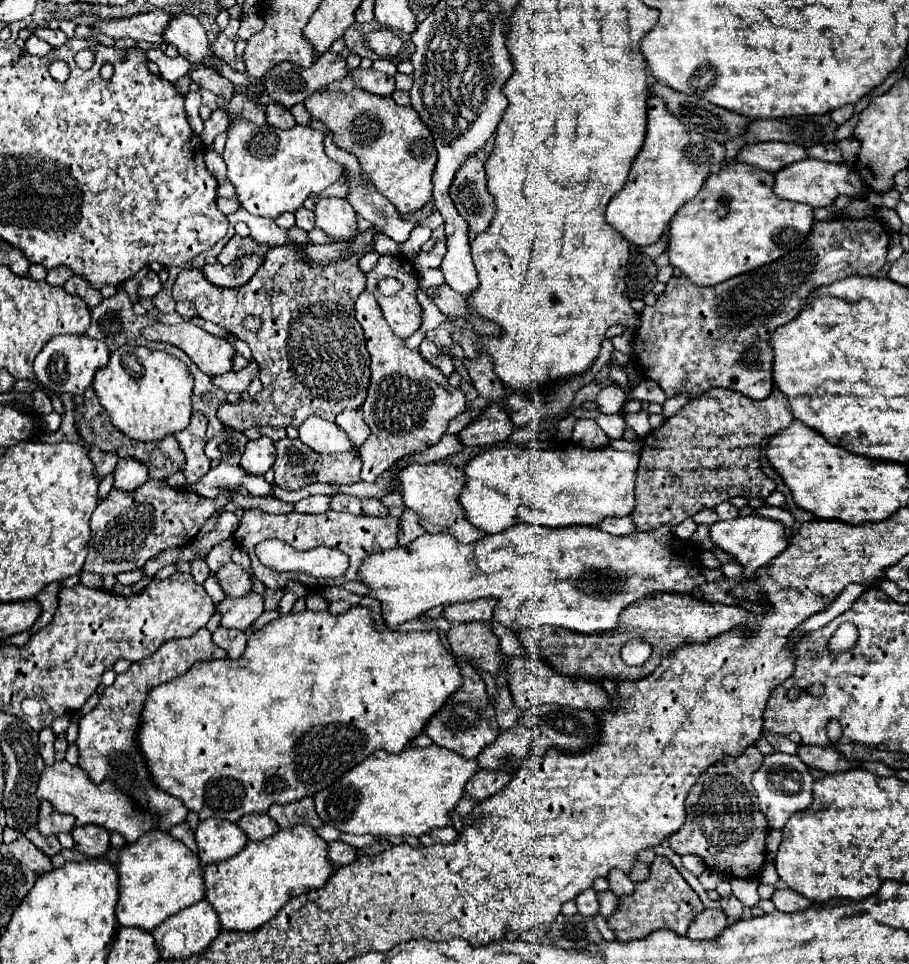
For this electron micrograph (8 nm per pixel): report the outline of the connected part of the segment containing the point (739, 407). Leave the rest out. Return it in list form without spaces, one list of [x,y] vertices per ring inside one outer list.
[[[710,388],[702,396],[694,398],[676,416],[664,420],[664,424],[658,430],[652,430],[642,442],[636,478],[636,506],[632,512],[636,528],[640,532],[652,532],[662,524],[676,526],[704,508],[716,508],[718,504],[736,496],[748,500],[768,498],[774,492],[776,484],[760,468],[760,442],[788,428],[792,422],[794,416],[790,412],[786,396],[780,390],[774,390],[762,402],[750,400],[726,388]]]

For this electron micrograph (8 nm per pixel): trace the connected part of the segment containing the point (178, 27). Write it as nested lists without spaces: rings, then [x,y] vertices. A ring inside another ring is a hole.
[[[178,14],[170,20],[170,26],[164,32],[166,44],[174,44],[188,62],[192,64],[206,64],[214,68],[214,62],[218,62],[218,56],[212,52],[206,40],[206,30],[200,26],[196,16],[190,14]]]

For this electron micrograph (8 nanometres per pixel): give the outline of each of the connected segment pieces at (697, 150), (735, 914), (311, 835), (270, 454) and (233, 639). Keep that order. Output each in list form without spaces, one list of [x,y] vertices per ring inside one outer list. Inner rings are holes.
[[[650,96],[646,140],[632,164],[628,182],[608,204],[608,224],[612,224],[630,244],[650,246],[658,242],[676,210],[692,200],[700,192],[706,178],[718,170],[724,154],[726,150],[722,144],[688,130],[678,118],[672,116],[662,98]]]
[[[734,896],[720,898],[720,906],[722,906],[722,910],[724,910],[726,918],[728,918],[728,924],[734,924],[738,918],[742,918],[742,908],[744,906]]]
[[[294,826],[290,830],[280,830],[274,836],[260,842],[250,840],[246,848],[236,856],[232,856],[230,860],[208,864],[202,870],[204,870],[204,898],[218,912],[220,928],[228,932],[250,932],[266,924],[290,898],[322,888],[326,880],[332,876],[334,866],[326,856],[326,842],[316,834],[316,830],[308,826]]]
[[[262,436],[262,438],[250,440],[246,444],[246,450],[242,454],[240,466],[244,468],[246,474],[262,476],[262,474],[266,474],[272,468],[274,460],[276,460],[274,442],[270,438],[266,438],[266,436]]]
[[[218,628],[212,634],[214,644],[218,644],[220,648],[224,648],[228,652],[228,658],[240,658],[244,654],[248,636],[242,630],[228,630],[228,628]]]

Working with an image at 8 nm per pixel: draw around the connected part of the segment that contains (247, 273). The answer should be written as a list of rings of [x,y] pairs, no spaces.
[[[244,256],[242,260],[236,260],[234,264],[222,266],[222,264],[206,264],[202,268],[208,282],[222,286],[222,288],[238,288],[244,286],[260,268],[264,262],[264,256]]]

